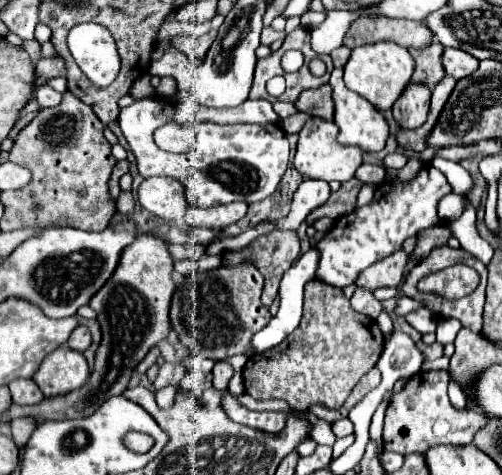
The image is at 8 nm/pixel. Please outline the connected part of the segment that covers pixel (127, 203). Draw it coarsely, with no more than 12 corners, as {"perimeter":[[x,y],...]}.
{"perimeter":[[120,192],[116,210],[130,214],[134,198],[130,192]]}

